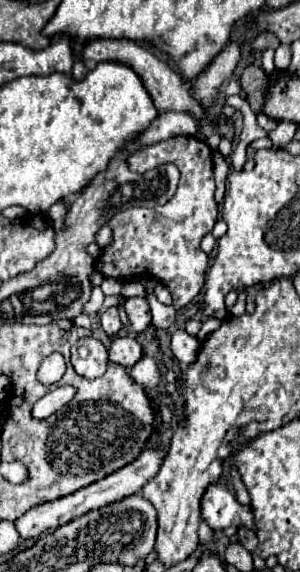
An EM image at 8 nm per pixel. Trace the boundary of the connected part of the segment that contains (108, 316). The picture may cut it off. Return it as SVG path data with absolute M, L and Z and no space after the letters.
M109 307L103 315L101 315L101 325L103 325L103 331L107 335L115 335L119 329L121 329L121 321L119 321L119 311L117 307Z

